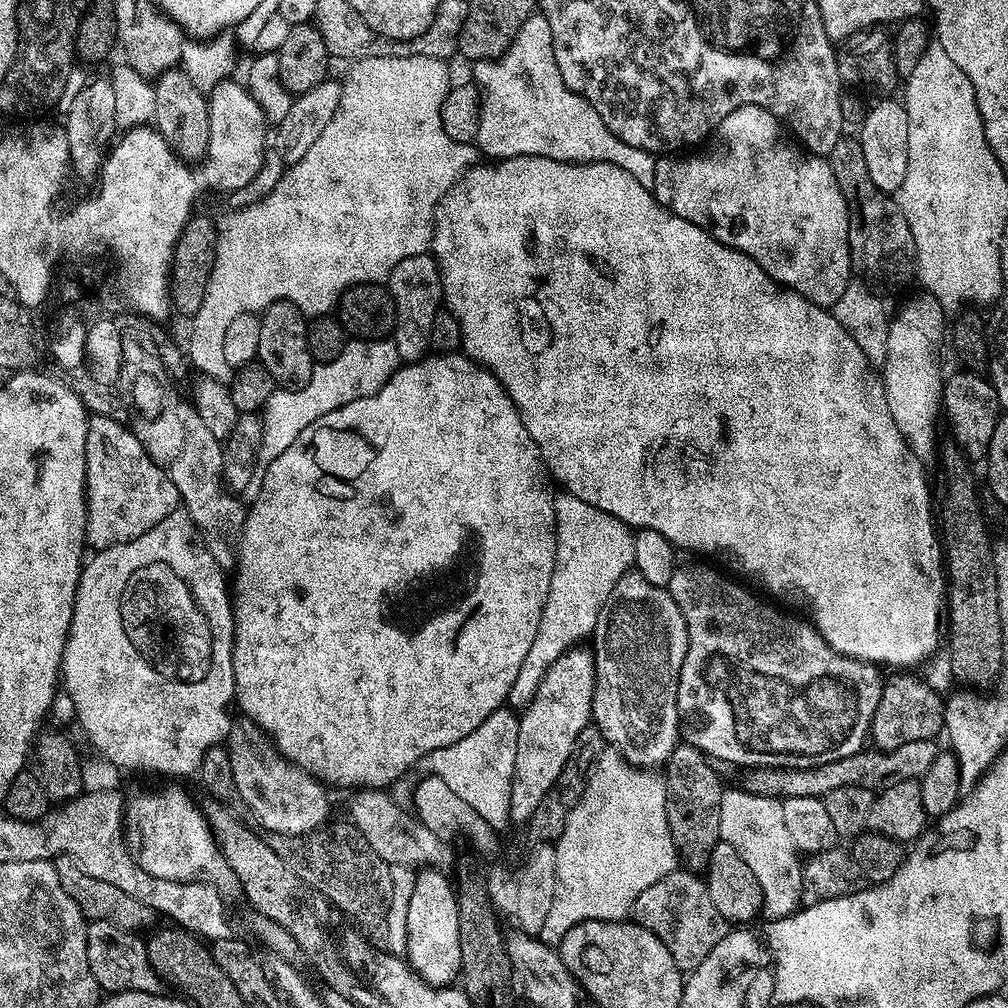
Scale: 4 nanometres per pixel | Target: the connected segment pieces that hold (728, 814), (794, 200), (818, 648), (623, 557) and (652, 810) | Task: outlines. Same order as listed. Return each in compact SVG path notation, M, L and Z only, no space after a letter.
M743 790L725 791L720 803L720 840L734 846L746 866L750 866L760 887L762 912L768 920L781 920L797 911L802 900L798 860L796 864L798 853L782 819L782 803L779 799L755 796Z
M757 104L738 106L716 125L710 136L712 145L705 152L697 156L664 154L657 159L652 195L678 218L694 222L718 242L754 258L779 284L820 308L831 309L854 276L848 241L848 200L838 186L831 163L823 155L788 141L783 131L781 121L767 108Z
M704 564L701 568L696 568L692 572L692 581L689 584L684 584L680 588L680 592L677 591L675 593L676 601L680 604L680 609L684 611L684 617L686 618L686 622L688 623L688 649L686 650L686 658L682 662L682 674L680 675L680 681L678 682L678 714L680 715L680 722L682 725L682 732L686 735L687 743L694 745L695 748L699 748L701 752L705 754L709 754L714 756L716 754L720 758L726 758L728 760L732 760L736 756L735 748L736 748L736 736L741 740L742 743L745 744L748 748L764 748L768 744L768 748L772 752L797 752L800 756L816 756L812 758L832 758L837 754L847 754L850 752L858 752L861 751L865 747L866 739L870 734L870 727L872 725L873 712L878 708L878 702L880 701L880 695L882 694L882 690L885 686L885 681L883 679L880 680L880 672L881 669L877 667L877 665L867 663L862 660L852 660L849 656L844 656L840 651L834 650L832 646L830 646L827 641L820 636L819 631L811 623L808 624L804 620L799 620L796 616L787 616L784 612L779 612L778 609L775 608L772 604L762 604L758 597L755 596L754 593L750 592L748 589L743 588L742 585L734 582L728 576L723 576L722 573L719 572L716 568L711 568L710 565Z
M567 494L557 495L552 506L556 519L552 577L534 645L530 646L508 695L509 705L518 708L527 707L549 666L562 653L583 641L580 639L593 633L608 595L625 572L629 571L635 554L635 535L630 531L629 525L606 514L606 510L598 510L582 502L582 498Z
M614 748L607 749L606 758L596 768L596 818L592 818L592 832L586 832L586 838L578 838L576 848L564 848L564 856L555 858L556 884L564 884L564 896L580 892L580 916L622 920L642 890L677 866L676 847L666 822L663 775L636 770Z

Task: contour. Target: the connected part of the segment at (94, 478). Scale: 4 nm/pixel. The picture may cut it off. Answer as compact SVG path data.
M94 436L92 437L94 440L94 452L90 450L90 454L83 454L83 461L84 461L84 499L86 501L86 540L93 544L93 549L99 550L104 549L106 547L118 546L119 543L126 543L130 542L131 539L138 538L140 534L144 531L148 530L152 525L156 524L158 521L163 519L165 515L167 515L170 511L170 504L168 504L168 496L164 493L164 480L166 484L166 476L162 473L161 465L157 464L156 461L150 458L150 454L148 453L147 448L138 448L137 444L134 442L124 442L124 438L122 440L118 440L116 444L120 446L116 452L110 452L110 454L104 454L104 450L100 452L100 439Z

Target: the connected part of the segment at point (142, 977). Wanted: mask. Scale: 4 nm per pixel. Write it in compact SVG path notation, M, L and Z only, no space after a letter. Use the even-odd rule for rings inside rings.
M94 920L88 924L86 958L90 962L96 985L105 993L161 991L162 977L150 962L147 943L136 936L139 935L105 920Z

